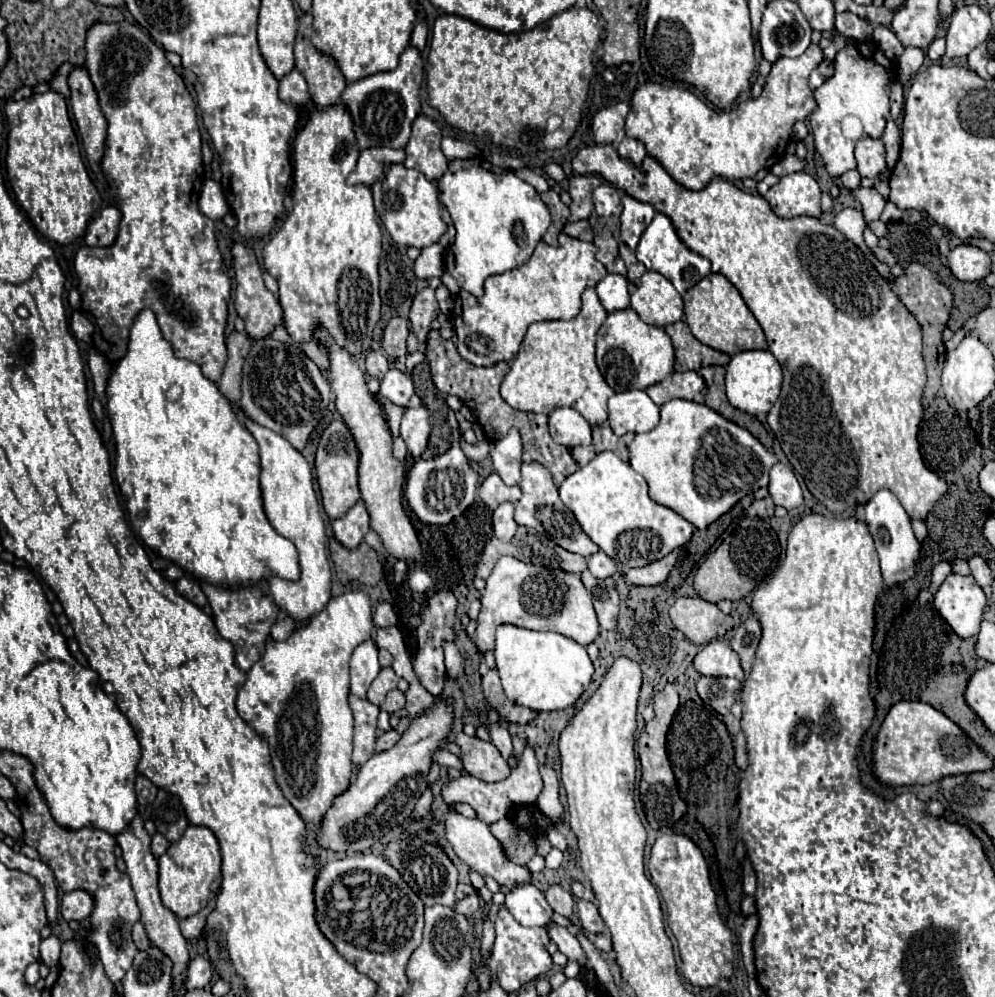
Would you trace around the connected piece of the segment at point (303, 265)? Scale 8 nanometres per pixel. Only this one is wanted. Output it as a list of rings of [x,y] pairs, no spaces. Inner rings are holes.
[[[342,103],[316,109],[306,125],[296,133],[294,145],[294,193],[292,213],[284,219],[278,233],[264,245],[262,257],[266,271],[280,285],[280,305],[284,311],[284,325],[294,341],[314,339],[314,329],[326,327],[334,341],[358,357],[360,351],[370,349],[374,325],[380,319],[378,295],[378,261],[382,253],[382,233],[378,215],[372,205],[372,191],[366,185],[346,185],[346,177],[354,171],[360,157],[356,145],[352,115]]]

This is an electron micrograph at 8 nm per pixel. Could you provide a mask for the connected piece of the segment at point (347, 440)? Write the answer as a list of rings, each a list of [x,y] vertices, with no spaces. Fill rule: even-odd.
[[[332,421],[324,429],[316,451],[316,475],[318,475],[322,505],[330,519],[342,517],[360,499],[356,469],[358,469],[358,451],[354,439],[342,421]]]

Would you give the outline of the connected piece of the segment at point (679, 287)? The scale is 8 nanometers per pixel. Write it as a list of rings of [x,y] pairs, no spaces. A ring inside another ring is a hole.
[[[656,213],[652,223],[646,227],[646,231],[642,233],[640,237],[640,243],[636,247],[636,257],[638,261],[642,261],[646,265],[646,269],[650,271],[656,271],[656,273],[662,273],[674,287],[678,293],[684,293],[688,291],[690,287],[694,287],[704,275],[710,273],[710,261],[692,253],[678,237],[672,221],[662,215],[662,213]]]

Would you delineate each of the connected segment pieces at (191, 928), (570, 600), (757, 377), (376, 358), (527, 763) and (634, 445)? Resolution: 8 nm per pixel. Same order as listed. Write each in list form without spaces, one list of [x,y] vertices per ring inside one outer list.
[[[216,895],[210,899],[210,903],[208,903],[202,911],[198,911],[196,915],[190,915],[190,917],[178,921],[178,923],[180,923],[180,931],[182,931],[182,935],[184,935],[188,941],[194,939],[194,937],[198,937],[198,935],[202,933],[204,923],[206,923],[206,917],[214,911],[214,907],[216,907]]]
[[[504,555],[498,559],[494,571],[486,579],[486,589],[480,601],[482,609],[474,635],[480,653],[494,647],[494,633],[500,623],[512,623],[534,631],[556,631],[562,635],[570,635],[570,639],[580,645],[592,643],[600,633],[592,599],[582,585],[580,575],[568,573],[564,569],[530,565]]]
[[[742,351],[732,355],[728,367],[726,367],[726,395],[732,407],[750,413],[760,415],[768,413],[774,401],[780,395],[782,385],[782,369],[774,355],[770,351]]]
[[[370,351],[368,357],[366,357],[366,373],[370,377],[376,377],[376,379],[382,379],[386,373],[388,373],[388,361],[386,357],[380,353],[380,351]]]
[[[526,745],[524,753],[522,753],[522,767],[514,769],[510,773],[510,777],[504,779],[502,783],[484,783],[480,779],[474,779],[472,775],[462,775],[462,777],[446,781],[442,785],[442,797],[448,805],[468,803],[478,813],[478,819],[488,825],[498,819],[504,819],[514,803],[532,805],[536,801],[536,797],[540,795],[540,791],[542,791],[542,779],[538,775],[538,759],[536,759],[532,745]]]
[[[672,399],[664,403],[660,407],[658,427],[648,433],[638,433],[636,439],[630,443],[628,451],[630,451],[630,465],[648,481],[652,499],[656,503],[662,503],[674,509],[698,529],[706,529],[730,507],[734,507],[744,495],[754,493],[760,487],[766,487],[768,471],[778,463],[778,457],[772,451],[768,451],[746,429],[724,419],[710,407],[694,401],[686,401],[686,399]]]

